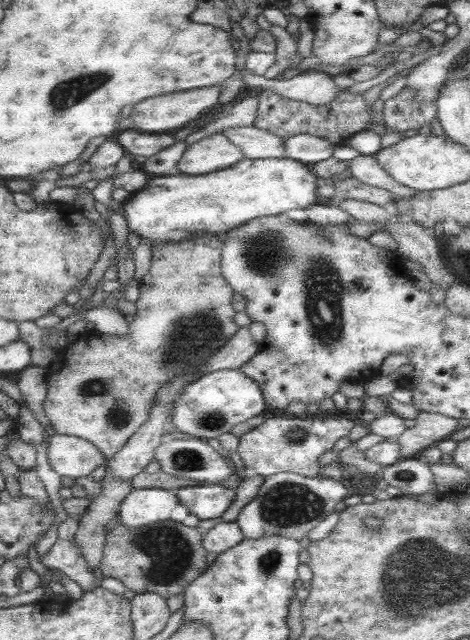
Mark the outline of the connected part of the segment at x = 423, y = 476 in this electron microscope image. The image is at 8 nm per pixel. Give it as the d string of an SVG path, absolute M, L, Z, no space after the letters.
M400 459L392 465L384 466L380 471L380 479L382 482L385 481L390 488L394 487L402 493L413 493L414 496L433 489L434 485L432 484L432 473L430 473L428 465L422 459Z

